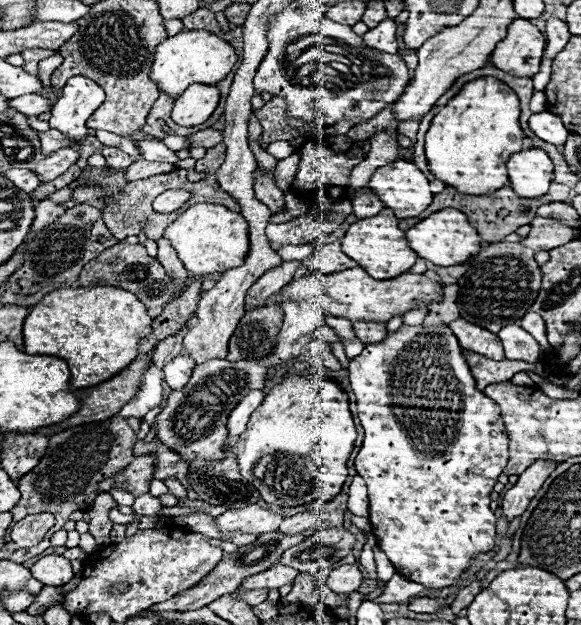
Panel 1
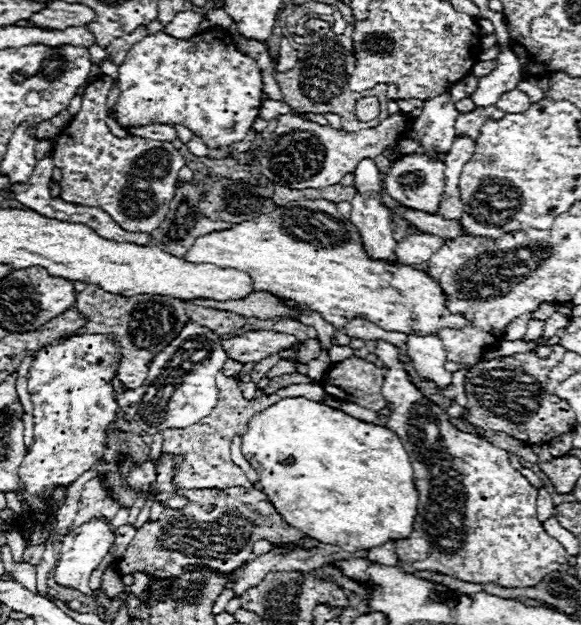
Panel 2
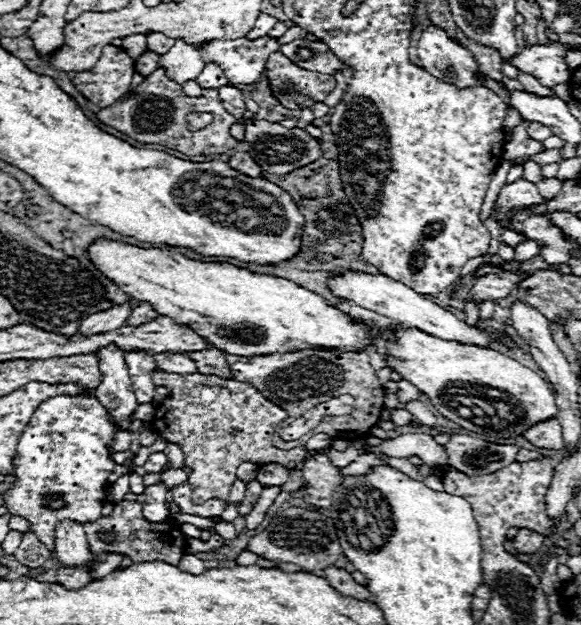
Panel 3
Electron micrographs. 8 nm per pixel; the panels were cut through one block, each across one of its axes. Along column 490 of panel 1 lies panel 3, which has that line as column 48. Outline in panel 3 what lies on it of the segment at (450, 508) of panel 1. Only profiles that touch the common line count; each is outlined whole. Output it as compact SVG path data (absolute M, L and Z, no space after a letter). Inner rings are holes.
M88 392L82 396L56 396L44 400L38 410L34 412L30 424L20 436L18 442L18 458L16 458L16 468L14 476L18 478L16 484L4 494L4 506L10 510L10 514L18 514L26 520L32 522L32 532L40 538L40 542L46 544L46 548L52 552L54 550L54 526L60 520L76 520L80 524L96 520L102 516L102 506L106 502L106 478L114 470L114 462L110 462L110 452L108 446L114 438L116 428L108 422L108 412L106 408L98 402L98 398L92 398ZM48 492L54 494L64 494L66 508L60 510L46 510L42 504L46 502L44 496Z

